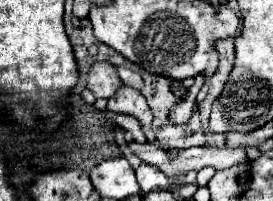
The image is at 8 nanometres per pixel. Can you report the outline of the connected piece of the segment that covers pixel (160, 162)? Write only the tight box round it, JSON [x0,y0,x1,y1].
[126,142,248,178]

